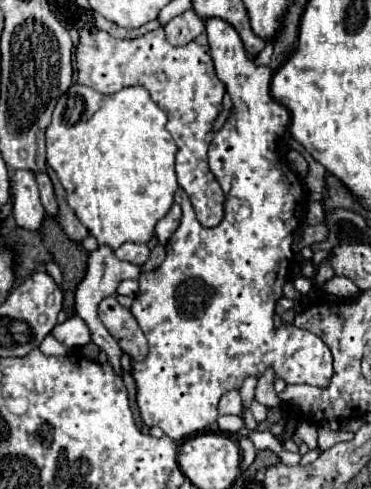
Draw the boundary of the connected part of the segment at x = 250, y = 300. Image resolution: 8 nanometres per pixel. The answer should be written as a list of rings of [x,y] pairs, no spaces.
[[[207,18],[205,30],[217,76],[233,100],[233,110],[225,126],[215,132],[209,146],[209,170],[221,184],[227,200],[225,218],[217,228],[203,228],[183,188],[179,188],[175,192],[175,202],[183,210],[181,224],[167,244],[167,258],[163,264],[139,276],[139,294],[131,306],[131,314],[149,342],[147,358],[143,362],[131,362],[137,384],[137,406],[147,426],[159,426],[175,442],[211,426],[217,420],[221,396],[239,390],[247,376],[259,378],[267,368],[273,368],[275,376],[285,380],[285,384],[327,386],[333,374],[333,358],[321,338],[293,323],[282,324],[277,329],[273,326],[275,304],[283,296],[281,288],[289,274],[289,264],[293,262],[293,230],[301,224],[303,212],[303,190],[291,184],[289,174],[293,172],[287,160],[275,150],[277,136],[287,130],[289,110],[271,96],[271,70],[253,64],[237,30],[229,22]]]

